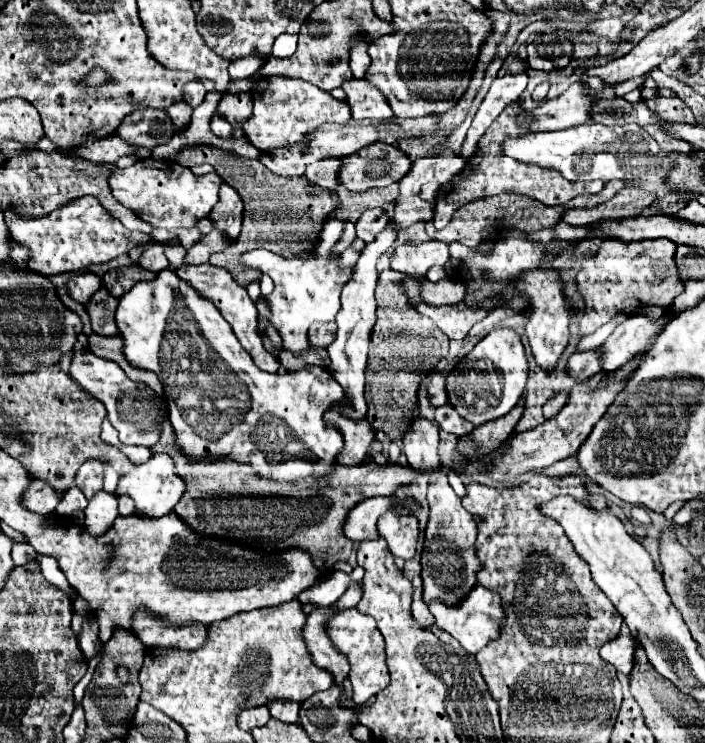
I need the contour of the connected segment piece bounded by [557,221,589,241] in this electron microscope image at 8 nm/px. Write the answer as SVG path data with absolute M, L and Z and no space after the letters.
M561 221L561 223L557 223L557 237L559 239L577 239L577 241L581 241L581 239L589 237L589 233L583 233L581 229L575 229L575 227Z

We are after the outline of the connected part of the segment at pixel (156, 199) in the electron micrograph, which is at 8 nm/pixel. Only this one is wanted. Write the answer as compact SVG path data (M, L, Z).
M143 159L125 169L119 169L117 165L109 165L109 169L109 187L113 197L121 205L133 209L141 219L145 219L153 227L191 229L203 217L209 217L211 209L217 203L221 179L217 175L195 175L191 169L175 161Z

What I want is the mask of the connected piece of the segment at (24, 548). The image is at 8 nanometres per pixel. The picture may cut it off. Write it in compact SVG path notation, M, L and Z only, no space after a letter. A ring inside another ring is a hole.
M15 543L15 547L13 547L15 565L25 565L33 557L35 557L35 549L29 543Z

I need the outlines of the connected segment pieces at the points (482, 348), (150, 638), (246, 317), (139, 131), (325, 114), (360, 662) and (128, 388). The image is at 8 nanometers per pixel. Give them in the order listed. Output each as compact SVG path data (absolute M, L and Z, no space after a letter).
M495 329L483 337L475 349L465 355L455 369L447 375L447 395L455 411L471 421L473 425L483 425L497 417L507 415L523 397L525 383L529 375L529 365L525 357L523 343L513 329Z
M143 607L133 613L133 631L145 643L145 647L195 651L203 647L209 639L209 625L203 625L199 621L187 625L173 625Z
M203 263L203 265L187 265L187 267L181 267L181 269L177 269L177 273L189 285L193 285L203 297L207 297L216 307L219 307L221 315L233 327L237 339L249 351L249 355L253 357L253 361L257 361L259 369L265 369L265 371L277 371L279 369L279 361L275 357L269 357L269 353L263 347L263 337L259 335L259 329L257 329L257 309L255 309L255 303L251 301L247 289L243 285L239 285L227 269L221 269L221 267L213 267L209 263Z
M153 107L131 111L117 127L117 135L125 143L145 149L155 149L157 145L171 141L173 133L175 127L167 111L153 109Z
M263 77L251 89L253 115L247 121L245 135L259 151L273 151L279 147L291 147L307 131L317 129L323 123L347 123L351 119L349 105L335 99L331 93L293 77Z
M347 609L337 613L327 625L329 637L335 641L337 649L349 657L351 671L349 679L353 685L353 701L355 705L363 705L371 695L377 695L381 689L389 685L389 669L385 663L385 643L383 635L379 633L375 621L371 617L361 615L357 609Z
M77 351L71 361L69 375L93 397L101 399L107 409L107 419L113 423L113 427L119 431L119 441L125 445L147 445L153 447L159 441L159 431L169 415L169 405L165 397L155 397L153 391L145 383L131 381L125 371L109 359L97 357L91 351Z

